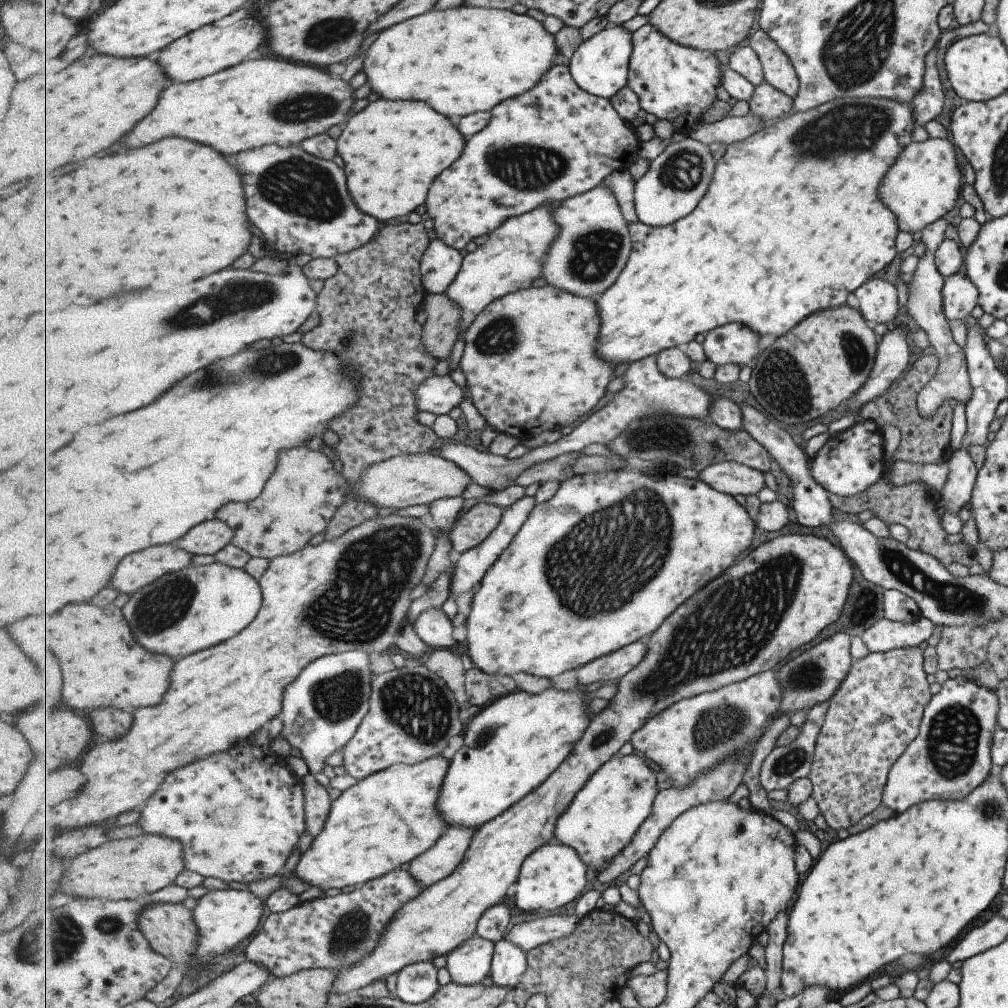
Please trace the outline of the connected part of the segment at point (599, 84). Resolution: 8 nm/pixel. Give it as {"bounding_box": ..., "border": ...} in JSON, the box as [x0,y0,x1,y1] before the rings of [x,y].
{"bounding_box":[570,24,634,99],"border":[[[609,24],[605,30],[598,32],[581,44],[570,59],[570,71],[575,82],[583,90],[587,90],[595,96],[611,99],[628,85],[630,58],[633,54],[634,33],[626,30],[621,24]]]}

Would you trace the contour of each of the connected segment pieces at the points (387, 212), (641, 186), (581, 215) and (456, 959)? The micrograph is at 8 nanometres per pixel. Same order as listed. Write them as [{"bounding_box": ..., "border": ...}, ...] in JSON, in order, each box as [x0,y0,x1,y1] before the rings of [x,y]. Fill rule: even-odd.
[{"bounding_box":[337,97,468,224],"border":[[[380,97],[348,120],[337,141],[355,204],[382,224],[413,214],[421,204],[426,204],[434,180],[463,156],[468,139],[459,132],[456,120],[437,112],[423,100],[387,100]]]},{"bounding_box":[635,134,718,228],"border":[[[689,134],[680,137],[678,142],[671,142],[655,160],[650,162],[647,172],[635,181],[635,206],[641,223],[657,228],[675,224],[677,220],[689,216],[710,191],[717,167],[718,161],[711,152],[710,145],[695,140]]]},{"bounding_box":[543,182,632,300],"border":[[[603,182],[593,190],[568,198],[555,209],[555,224],[563,230],[551,252],[547,252],[543,278],[555,288],[597,300],[617,282],[632,253],[629,224],[623,218],[617,194]]]},{"bounding_box":[446,935,495,984],"border":[[[476,935],[447,956],[446,969],[457,984],[483,984],[492,973],[495,943]]]}]

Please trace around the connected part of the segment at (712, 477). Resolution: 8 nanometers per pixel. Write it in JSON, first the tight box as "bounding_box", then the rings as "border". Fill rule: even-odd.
{"bounding_box":[699,462,765,496],"border":[[[721,462],[721,464],[709,465],[699,478],[719,489],[721,492],[732,496],[743,495],[757,496],[761,488],[765,487],[765,472],[738,462]]]}

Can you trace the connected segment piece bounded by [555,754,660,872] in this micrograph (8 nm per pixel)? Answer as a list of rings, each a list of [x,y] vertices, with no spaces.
[[[617,754],[590,778],[569,810],[559,819],[556,839],[575,848],[594,872],[606,868],[619,852],[631,844],[651,816],[659,791],[657,776],[643,758],[635,754]]]

